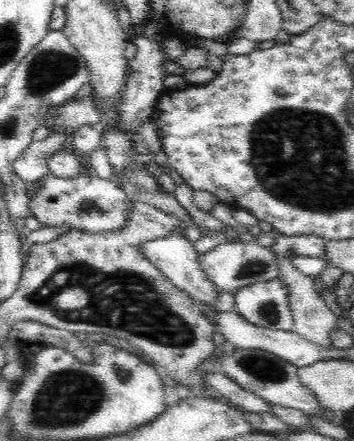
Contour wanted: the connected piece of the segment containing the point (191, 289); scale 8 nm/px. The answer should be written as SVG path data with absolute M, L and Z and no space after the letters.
M181 232L176 234L167 234L166 237L150 241L145 245L141 245L141 251L153 265L171 279L173 284L184 290L194 301L206 306L213 306L217 302L217 287L213 285L213 281L207 277L207 273L201 269L199 265L199 256L197 250L193 247L192 237Z

